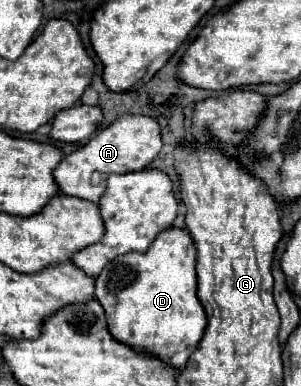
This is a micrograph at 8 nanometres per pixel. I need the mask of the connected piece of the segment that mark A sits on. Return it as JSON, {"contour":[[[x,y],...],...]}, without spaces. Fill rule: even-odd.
{"contour":[[[122,114],[118,116],[108,128],[98,132],[94,138],[90,138],[84,146],[68,154],[56,168],[54,168],[54,180],[62,194],[76,196],[88,202],[98,202],[106,188],[106,174],[126,174],[144,170],[154,156],[162,150],[160,140],[160,126],[150,116],[136,116],[136,114]],[[96,174],[100,180],[96,182]]]}

